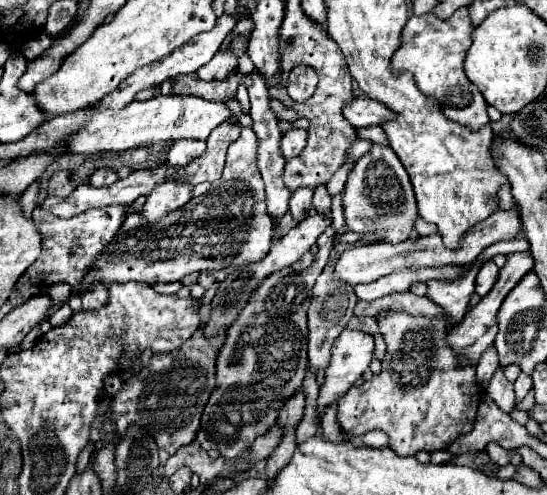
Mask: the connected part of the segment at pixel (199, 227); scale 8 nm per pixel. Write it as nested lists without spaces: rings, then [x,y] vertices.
[[[251,127],[241,129],[241,137],[229,145],[223,175],[211,183],[205,195],[191,199],[181,209],[161,221],[145,221],[139,213],[125,217],[117,237],[89,265],[85,281],[71,295],[81,295],[95,285],[141,281],[171,283],[189,273],[243,267],[265,257],[273,245],[273,219],[265,209],[263,179],[257,169],[257,137]]]

